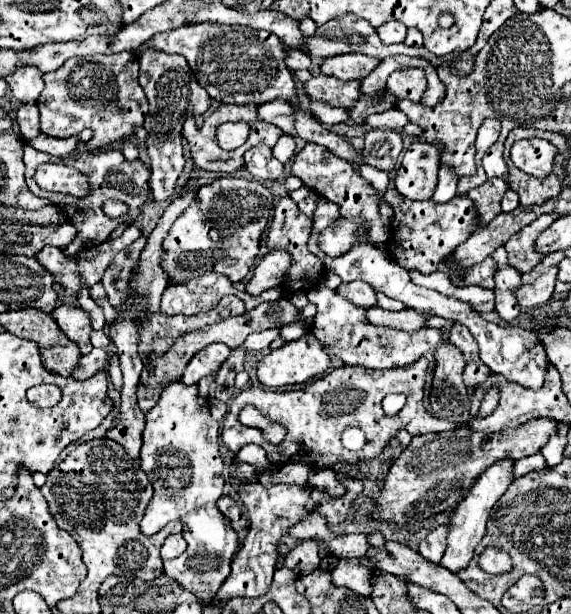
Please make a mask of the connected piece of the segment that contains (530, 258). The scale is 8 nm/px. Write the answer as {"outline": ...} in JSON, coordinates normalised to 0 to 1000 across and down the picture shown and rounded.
{"outline":[[[967,349],[942,352],[935,362],[918,368],[914,375],[907,375],[883,397],[890,407],[890,427],[897,427],[897,433],[904,433],[911,443],[928,443],[935,433],[942,433],[949,427],[953,414],[946,414],[939,407],[939,388],[960,371],[960,362],[967,362],[967,358],[970,358]]]}

